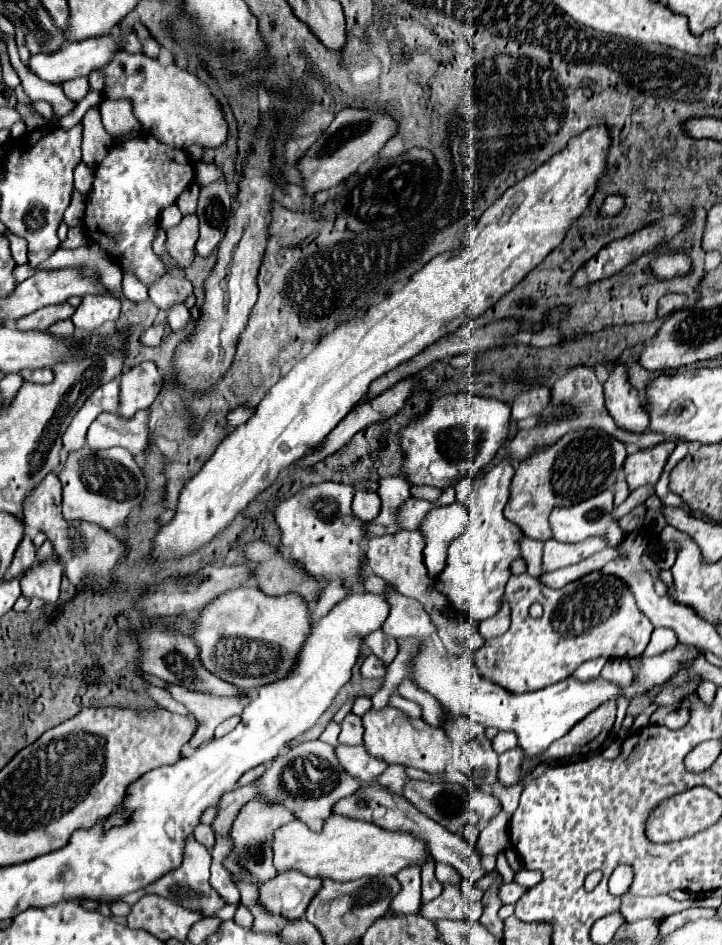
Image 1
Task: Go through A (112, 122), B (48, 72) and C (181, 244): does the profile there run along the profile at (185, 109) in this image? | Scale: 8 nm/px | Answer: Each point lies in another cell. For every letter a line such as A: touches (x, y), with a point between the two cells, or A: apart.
A: touches (132, 108)
B: touches (112, 59)
C: apart

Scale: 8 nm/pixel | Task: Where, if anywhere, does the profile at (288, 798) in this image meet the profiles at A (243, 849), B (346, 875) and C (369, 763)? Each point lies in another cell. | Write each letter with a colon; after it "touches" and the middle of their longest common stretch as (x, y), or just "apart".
A: touches (281, 803)
B: touches (310, 827)
C: touches (346, 769)

